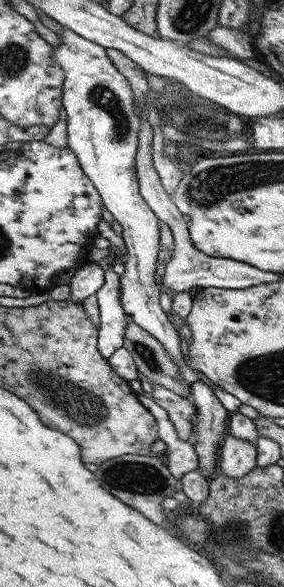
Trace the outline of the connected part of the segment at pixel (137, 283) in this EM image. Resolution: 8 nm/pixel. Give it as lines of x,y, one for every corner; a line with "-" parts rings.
61,27
61,33
58,34
61,43
53,47
53,58
65,72
65,81
63,81
62,107
67,113
67,144
76,154
79,165
83,173
91,180
94,188
102,199
102,204
111,212
114,220
117,220
123,227
122,238
127,246
127,257
123,261
125,271
120,274
121,286
121,303
123,309
135,324
138,324
143,330
152,334
155,339
159,340
163,347
167,349
171,362
179,365
179,373
183,381
195,383
199,379
197,373
189,369
183,353
181,351
181,340
177,327
169,316
160,306
161,285
157,284
155,272
157,268
157,258
162,250
159,219
149,207
148,203
141,197
136,174
136,152
138,149
138,134
141,129
140,116
133,109
134,92
131,90
129,81
117,70
116,64
109,60
109,55
105,47
99,43
90,41
81,37
81,35
69,30
67,27

